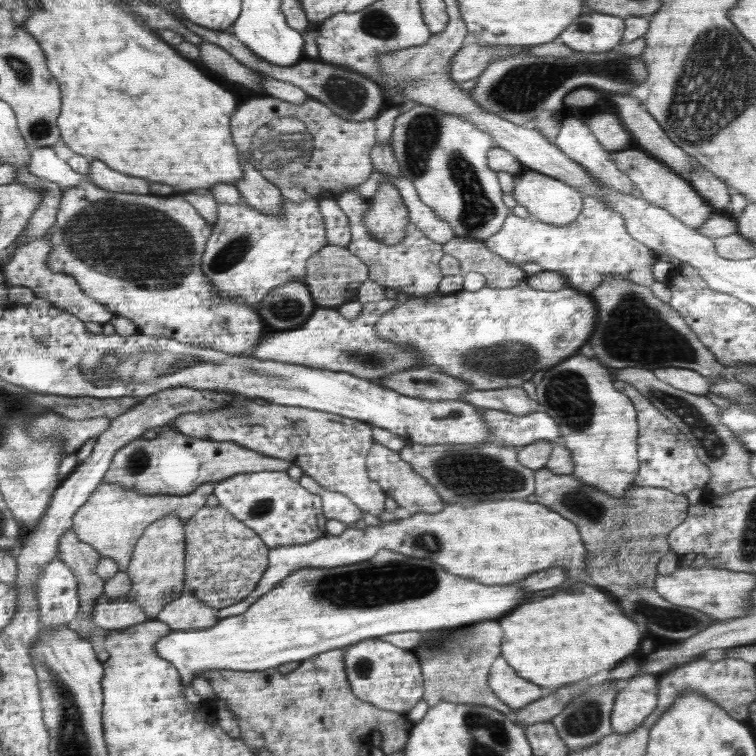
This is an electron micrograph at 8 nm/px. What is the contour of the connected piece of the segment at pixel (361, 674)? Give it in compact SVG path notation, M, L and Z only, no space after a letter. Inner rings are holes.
M372 637L348 645L344 655L344 669L351 691L364 702L406 716L421 699L424 690L422 669L408 649Z

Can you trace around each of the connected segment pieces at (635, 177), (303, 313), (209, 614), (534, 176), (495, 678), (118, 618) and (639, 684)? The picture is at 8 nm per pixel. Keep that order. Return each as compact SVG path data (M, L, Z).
M623 149L622 151L610 152L610 160L616 164L618 170L627 174L626 176L630 178L635 188L642 193L643 199L667 210L668 213L690 228L700 228L702 223L716 212L715 208L705 201L705 198L699 196L689 181L676 176L677 174L669 166L645 155L641 150Z
M297 280L273 288L256 304L262 320L280 331L306 322L315 307L306 284Z
M184 589L179 598L160 610L156 619L164 622L170 631L188 632L188 630L212 628L218 622L216 612L216 609L206 607L200 599L194 598L190 591Z
M528 168L520 172L516 179L512 195L518 205L524 206L528 210L532 218L551 225L566 226L574 222L581 213L583 207L582 195L568 184Z
M502 656L494 660L487 683L504 704L516 710L542 698L542 687L520 678Z
M100 596L92 614L94 614L92 616L94 624L102 626L108 631L124 630L124 628L142 624L148 620L146 614L142 612L142 608L134 602L130 602L127 596L118 599Z
M636 674L628 679L628 684L615 696L611 714L613 733L634 733L657 709L659 679L652 674Z

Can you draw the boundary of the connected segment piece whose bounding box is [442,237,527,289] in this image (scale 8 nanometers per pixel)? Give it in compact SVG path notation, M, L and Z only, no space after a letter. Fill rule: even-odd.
M454 237L443 244L442 254L458 260L464 275L471 272L483 274L486 287L507 289L518 286L527 277L521 266L492 254L484 242L476 239Z

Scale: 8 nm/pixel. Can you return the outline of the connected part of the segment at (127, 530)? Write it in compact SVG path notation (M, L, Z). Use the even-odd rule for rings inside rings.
M102 481L88 500L74 513L72 528L79 541L87 542L102 557L113 558L120 571L126 571L130 564L133 550L145 528L168 513L176 513L185 522L206 504L206 498L213 493L214 483L205 482L185 495L140 494L125 489L122 485L113 485Z

